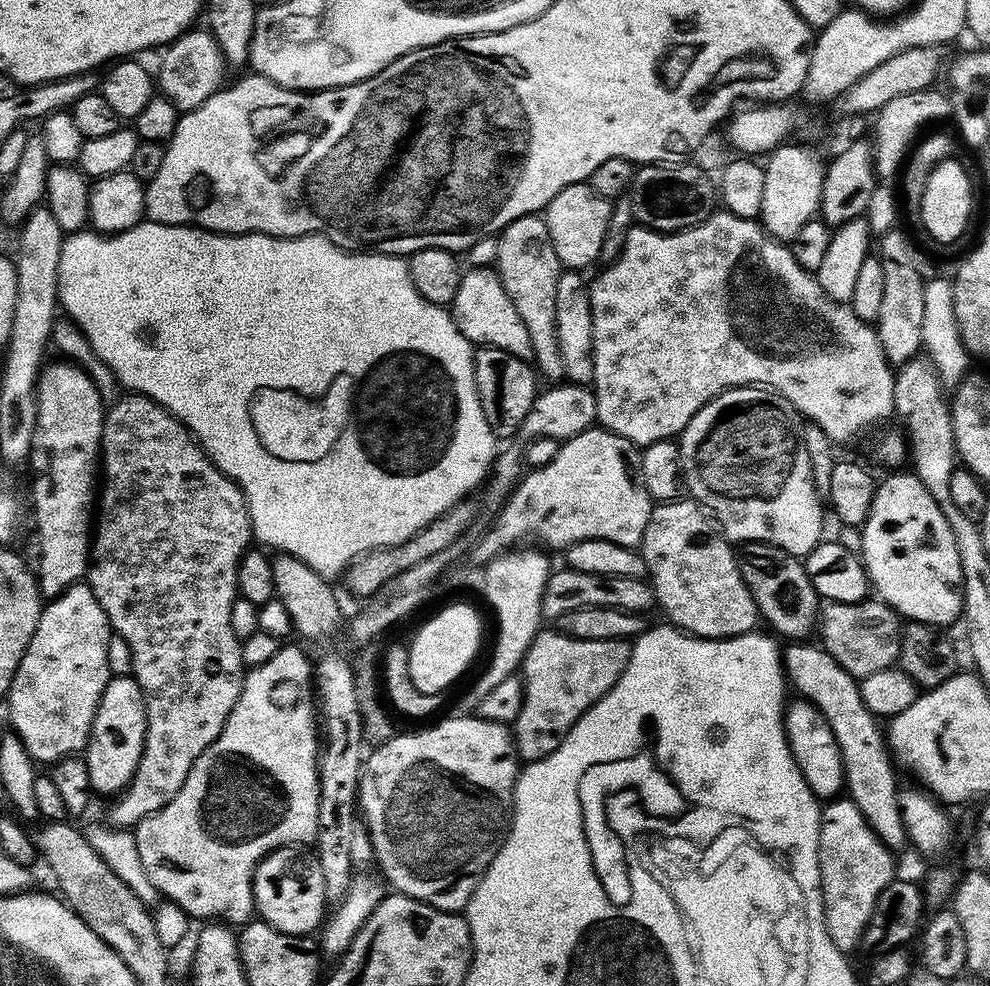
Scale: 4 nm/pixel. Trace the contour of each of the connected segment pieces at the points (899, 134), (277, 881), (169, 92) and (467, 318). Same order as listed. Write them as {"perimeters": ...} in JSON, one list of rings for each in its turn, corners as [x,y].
{"perimeters":[[[[933,86],[902,94],[898,98],[890,98],[890,102],[886,102],[886,106],[882,106],[879,112],[875,113],[876,125],[872,128],[870,143],[872,157],[876,159],[876,175],[881,181],[891,181],[891,176],[901,171],[914,141],[921,135],[920,127],[923,124],[932,124],[935,120],[949,119],[952,116],[950,96],[938,89],[939,87]]],[[[300,846],[278,848],[261,860],[252,876],[252,893],[259,919],[286,934],[306,936],[321,927],[326,916],[324,879],[320,860]]],[[[189,30],[163,49],[164,57],[160,60],[160,76],[158,72],[158,92],[181,113],[193,112],[206,98],[220,91],[225,83],[224,59],[220,53],[218,42],[207,30]]],[[[469,267],[461,275],[458,294],[454,294],[450,311],[460,333],[473,345],[506,350],[523,360],[532,360],[530,334],[526,334],[522,318],[518,318],[518,310],[514,310],[514,302],[510,302],[510,294],[506,294],[500,277],[491,267]]]]}

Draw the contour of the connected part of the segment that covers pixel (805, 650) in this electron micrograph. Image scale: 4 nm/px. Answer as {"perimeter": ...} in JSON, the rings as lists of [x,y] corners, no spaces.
{"perimeter":[[[792,642],[782,652],[784,674],[789,685],[797,688],[799,695],[809,700],[817,710],[830,722],[834,730],[834,742],[842,754],[844,767],[844,786],[847,799],[862,810],[862,818],[878,834],[878,838],[887,848],[899,850],[908,844],[908,831],[902,822],[900,809],[901,785],[896,784],[897,765],[890,755],[885,733],[878,725],[877,717],[862,702],[862,694],[857,677],[850,675],[823,647],[810,642]]]}

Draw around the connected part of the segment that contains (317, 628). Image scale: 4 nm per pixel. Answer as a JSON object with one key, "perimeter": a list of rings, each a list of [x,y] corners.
{"perimeter":[[[276,554],[271,557],[274,570],[275,599],[286,606],[288,619],[294,632],[304,640],[313,640],[324,644],[340,628],[340,604],[336,601],[336,592],[329,581],[306,566],[297,556]]]}

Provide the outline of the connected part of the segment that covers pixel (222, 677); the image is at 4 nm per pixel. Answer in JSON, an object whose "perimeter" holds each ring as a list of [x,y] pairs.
{"perimeter":[[[124,394],[116,405],[109,407],[104,413],[102,438],[100,439],[100,454],[102,457],[102,487],[98,492],[98,511],[94,516],[94,535],[88,557],[88,574],[86,583],[88,589],[98,598],[98,606],[108,619],[109,629],[115,635],[121,636],[132,651],[132,676],[138,686],[144,691],[144,707],[148,710],[148,729],[144,739],[142,758],[138,762],[135,774],[127,788],[111,801],[108,808],[107,823],[113,828],[125,830],[135,829],[150,814],[162,810],[182,790],[182,782],[186,782],[186,774],[198,762],[198,758],[222,734],[222,726],[226,726],[230,710],[240,697],[240,688],[244,685],[246,665],[240,649],[242,641],[230,627],[230,610],[238,598],[238,566],[240,557],[249,551],[253,543],[252,519],[248,513],[248,503],[244,491],[238,487],[221,468],[212,463],[211,456],[200,446],[200,441],[189,432],[188,427],[180,419],[165,410],[158,402],[148,396],[139,394]]]}

